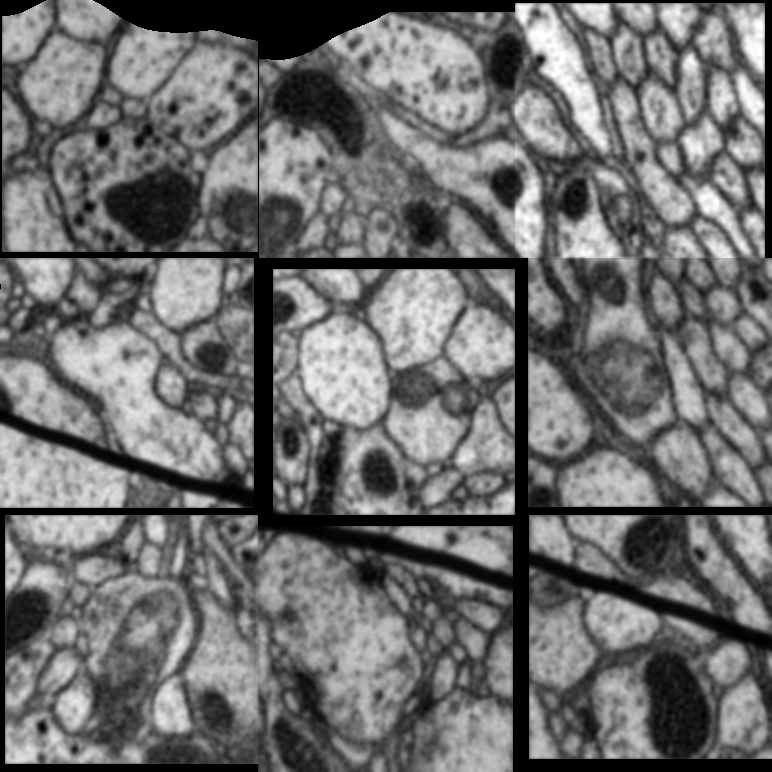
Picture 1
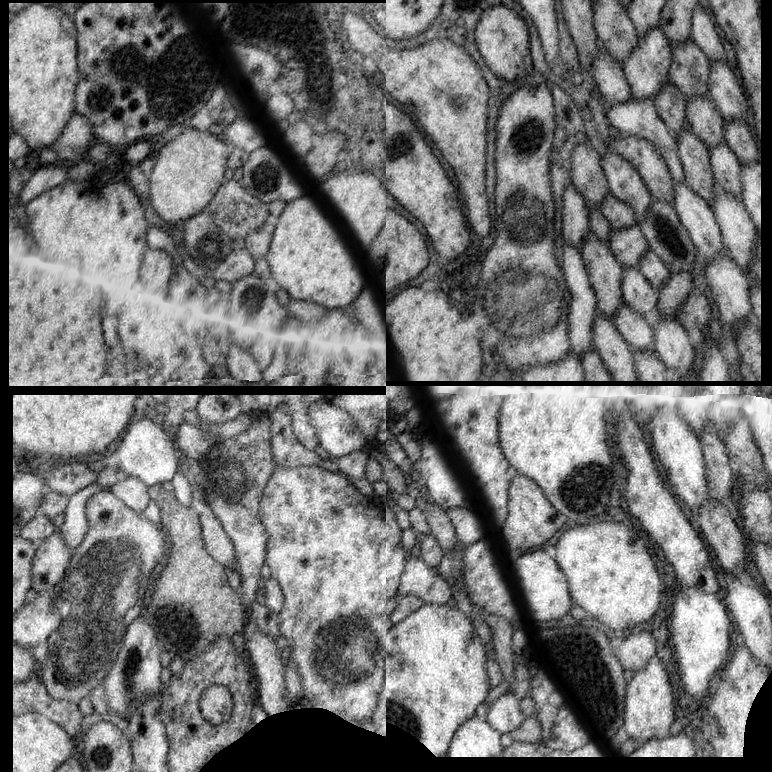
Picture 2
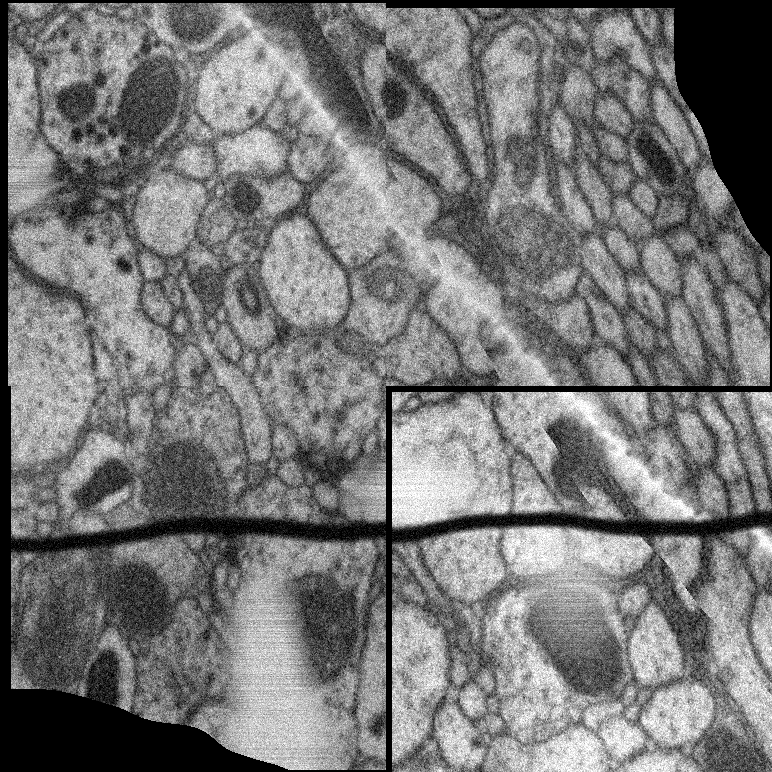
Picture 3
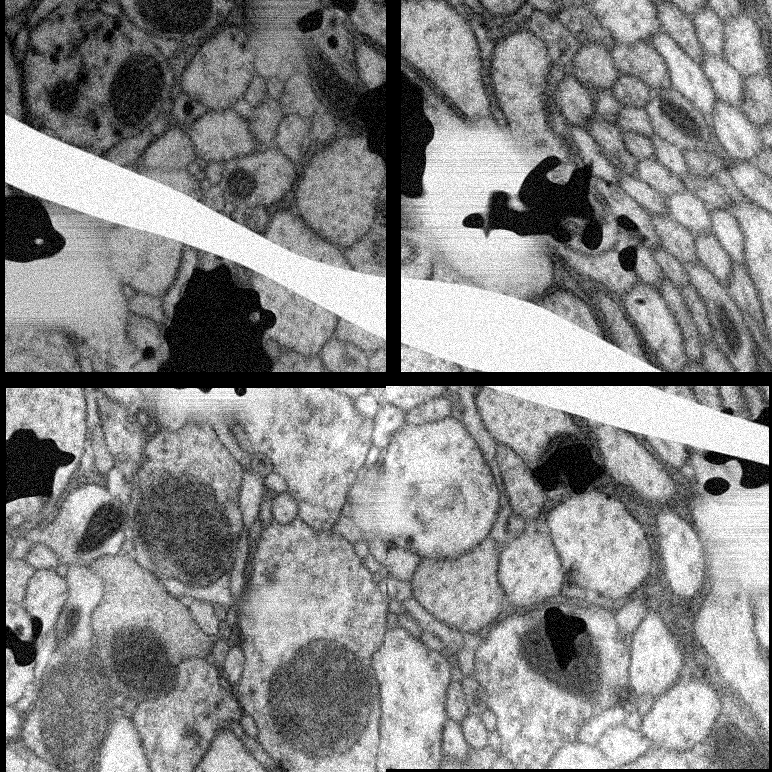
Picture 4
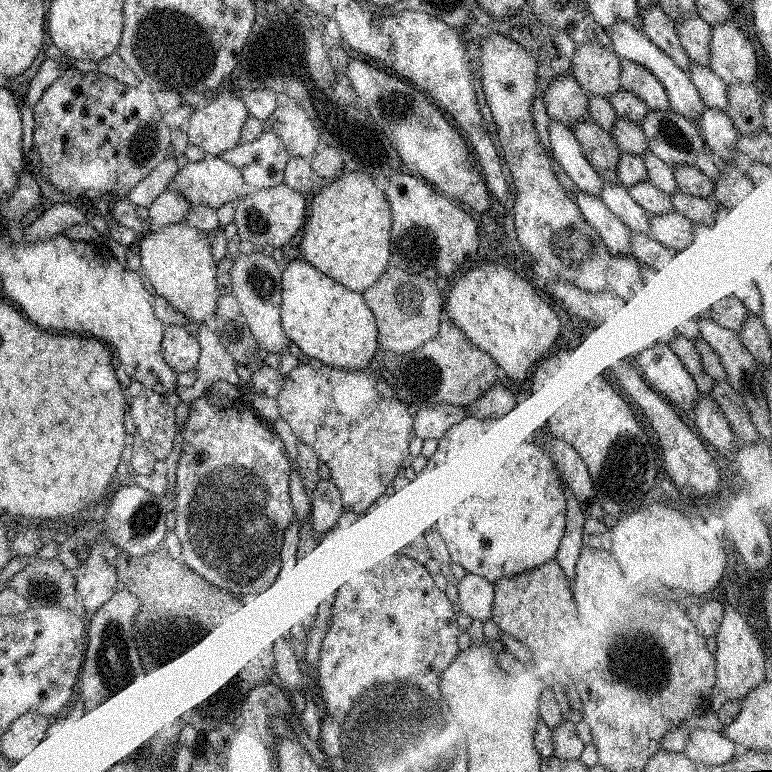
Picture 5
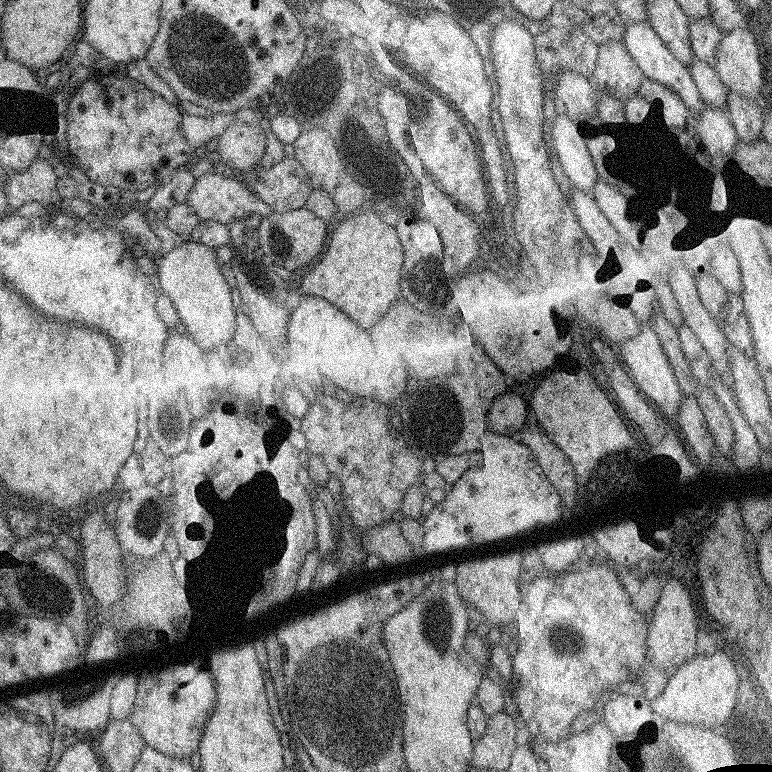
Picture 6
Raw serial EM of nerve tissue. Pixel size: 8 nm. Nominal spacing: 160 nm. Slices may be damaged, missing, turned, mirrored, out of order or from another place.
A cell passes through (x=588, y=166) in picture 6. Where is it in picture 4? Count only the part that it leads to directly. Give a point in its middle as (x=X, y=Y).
(x=601, y=168)

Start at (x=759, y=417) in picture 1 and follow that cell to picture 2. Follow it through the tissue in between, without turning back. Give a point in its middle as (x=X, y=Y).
(x=631, y=324)

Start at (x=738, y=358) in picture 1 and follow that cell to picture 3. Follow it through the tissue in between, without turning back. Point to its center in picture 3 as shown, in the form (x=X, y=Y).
(x=625, y=215)

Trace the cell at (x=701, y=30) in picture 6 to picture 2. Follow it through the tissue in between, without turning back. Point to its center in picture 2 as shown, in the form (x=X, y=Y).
(x=726, y=169)

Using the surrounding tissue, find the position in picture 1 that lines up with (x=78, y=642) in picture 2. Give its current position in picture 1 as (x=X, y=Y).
(x=111, y=731)

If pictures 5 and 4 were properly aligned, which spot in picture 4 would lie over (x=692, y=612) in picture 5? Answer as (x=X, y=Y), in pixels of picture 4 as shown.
(x=610, y=607)

